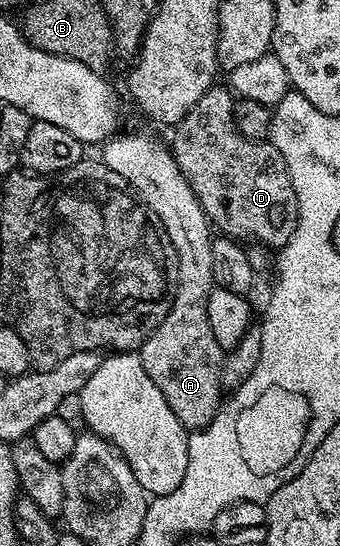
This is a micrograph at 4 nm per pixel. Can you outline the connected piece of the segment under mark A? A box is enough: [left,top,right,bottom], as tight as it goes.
[102,133,225,432]

